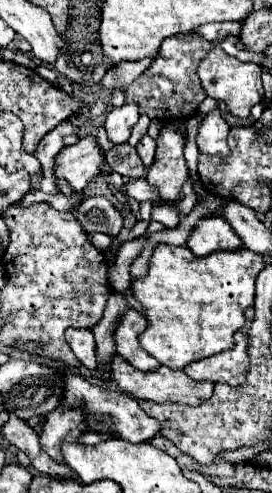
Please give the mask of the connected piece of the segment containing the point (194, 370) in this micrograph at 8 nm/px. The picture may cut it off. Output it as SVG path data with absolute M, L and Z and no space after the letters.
M242 332L234 334L236 348L220 352L210 358L202 358L190 362L184 372L194 380L210 380L210 382L224 382L228 386L240 386L246 380L250 358L246 352L248 336Z

